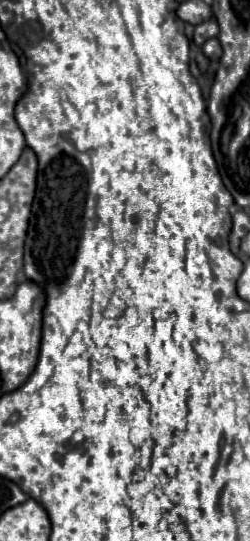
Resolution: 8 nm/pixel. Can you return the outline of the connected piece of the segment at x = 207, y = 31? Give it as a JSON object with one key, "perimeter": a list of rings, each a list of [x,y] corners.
{"perimeter":[[[209,17],[207,21],[203,21],[203,23],[199,23],[199,25],[195,27],[193,41],[195,41],[195,45],[201,45],[203,41],[207,41],[207,39],[211,39],[211,37],[217,37],[217,33],[219,33],[217,21],[215,21],[215,17]]]}

